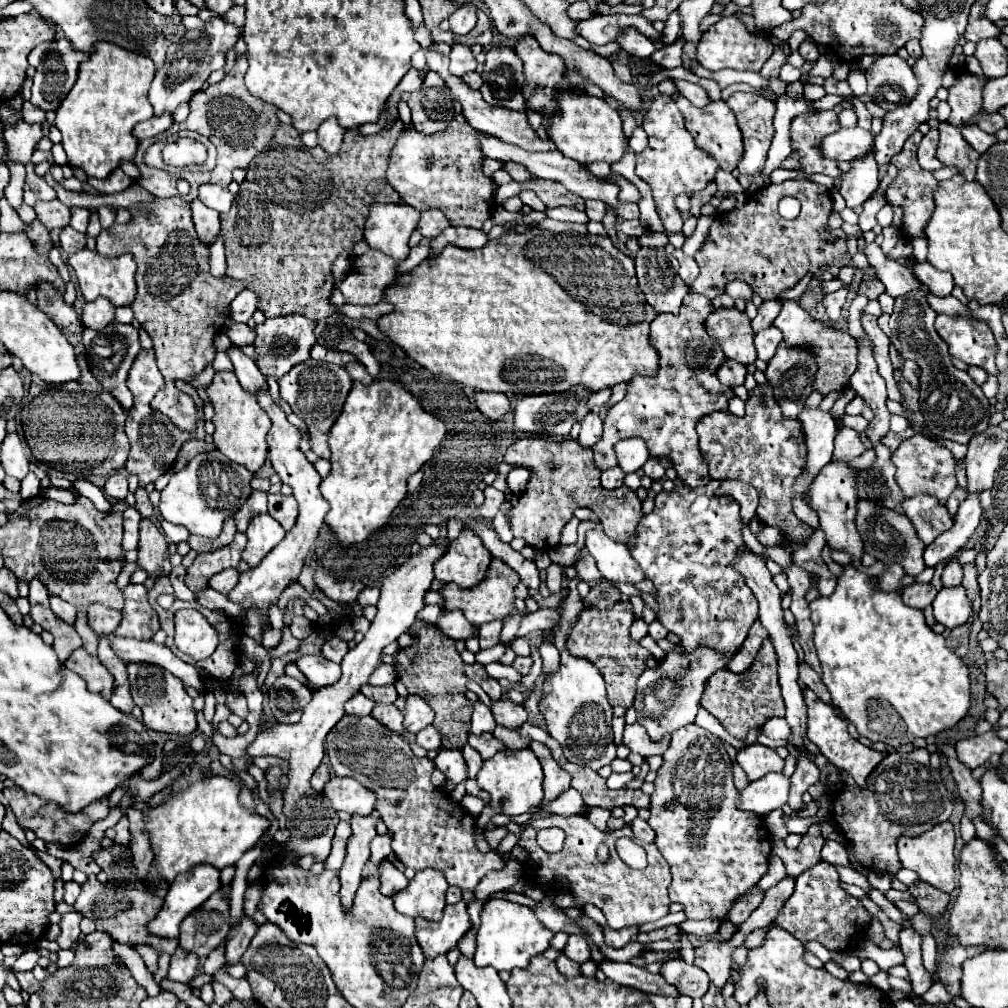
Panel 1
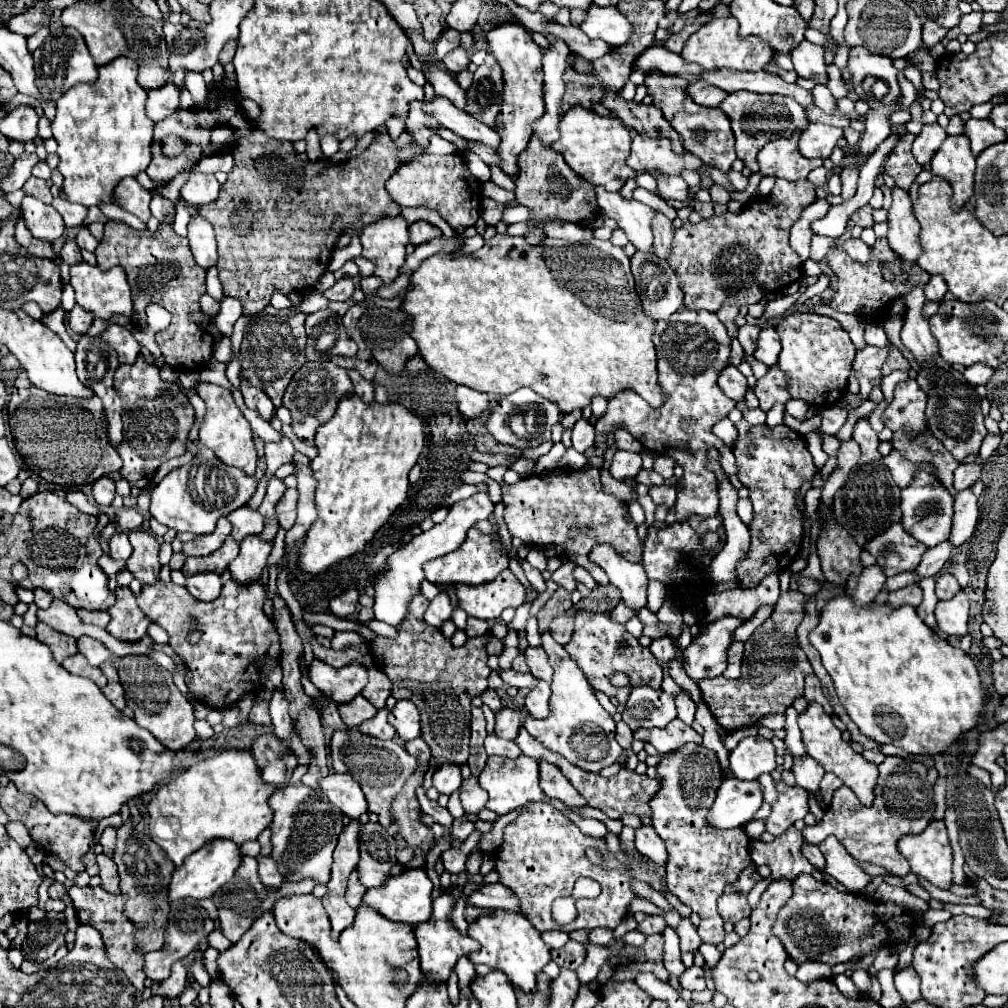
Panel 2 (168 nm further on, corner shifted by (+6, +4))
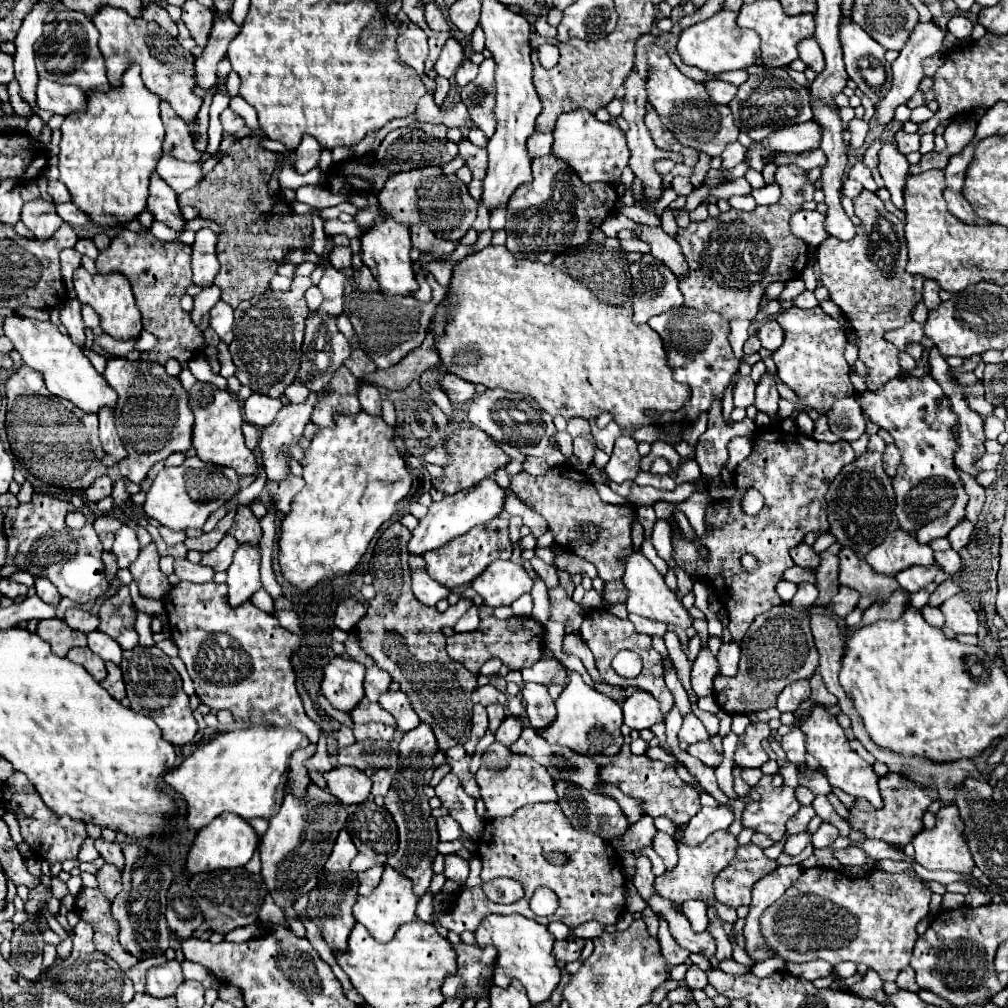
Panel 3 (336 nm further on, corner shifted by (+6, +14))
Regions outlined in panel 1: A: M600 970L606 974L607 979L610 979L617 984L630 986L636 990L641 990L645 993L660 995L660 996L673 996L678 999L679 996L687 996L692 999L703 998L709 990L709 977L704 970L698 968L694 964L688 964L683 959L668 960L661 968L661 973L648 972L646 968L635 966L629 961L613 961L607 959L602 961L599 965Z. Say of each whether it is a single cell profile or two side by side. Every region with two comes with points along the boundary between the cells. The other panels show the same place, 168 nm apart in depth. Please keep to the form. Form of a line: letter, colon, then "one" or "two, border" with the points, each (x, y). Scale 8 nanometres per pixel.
A: two, border (660, 975), (671, 983), (681, 994)

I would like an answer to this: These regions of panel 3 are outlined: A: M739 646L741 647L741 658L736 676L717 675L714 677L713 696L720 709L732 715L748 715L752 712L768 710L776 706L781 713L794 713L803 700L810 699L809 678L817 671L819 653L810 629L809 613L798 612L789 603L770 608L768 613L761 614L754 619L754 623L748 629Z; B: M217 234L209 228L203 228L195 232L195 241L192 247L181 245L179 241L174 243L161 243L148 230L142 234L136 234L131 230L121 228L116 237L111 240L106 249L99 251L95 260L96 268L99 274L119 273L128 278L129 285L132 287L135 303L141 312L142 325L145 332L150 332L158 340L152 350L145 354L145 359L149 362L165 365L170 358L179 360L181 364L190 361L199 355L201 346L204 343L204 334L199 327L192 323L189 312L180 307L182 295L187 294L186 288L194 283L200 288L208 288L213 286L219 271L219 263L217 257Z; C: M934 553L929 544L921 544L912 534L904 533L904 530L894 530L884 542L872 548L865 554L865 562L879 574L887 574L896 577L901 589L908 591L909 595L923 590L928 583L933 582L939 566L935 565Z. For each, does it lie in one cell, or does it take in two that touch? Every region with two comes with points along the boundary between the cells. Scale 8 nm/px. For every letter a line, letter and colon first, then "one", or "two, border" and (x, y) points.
A: two, border (808, 679), (802, 678), (790, 683), (777, 696), (776, 705)
B: two, border (191, 247), (190, 266), (193, 282)
C: two, border (933, 563), (929, 568), (917, 564), (910, 565), (902, 569), (896, 576)

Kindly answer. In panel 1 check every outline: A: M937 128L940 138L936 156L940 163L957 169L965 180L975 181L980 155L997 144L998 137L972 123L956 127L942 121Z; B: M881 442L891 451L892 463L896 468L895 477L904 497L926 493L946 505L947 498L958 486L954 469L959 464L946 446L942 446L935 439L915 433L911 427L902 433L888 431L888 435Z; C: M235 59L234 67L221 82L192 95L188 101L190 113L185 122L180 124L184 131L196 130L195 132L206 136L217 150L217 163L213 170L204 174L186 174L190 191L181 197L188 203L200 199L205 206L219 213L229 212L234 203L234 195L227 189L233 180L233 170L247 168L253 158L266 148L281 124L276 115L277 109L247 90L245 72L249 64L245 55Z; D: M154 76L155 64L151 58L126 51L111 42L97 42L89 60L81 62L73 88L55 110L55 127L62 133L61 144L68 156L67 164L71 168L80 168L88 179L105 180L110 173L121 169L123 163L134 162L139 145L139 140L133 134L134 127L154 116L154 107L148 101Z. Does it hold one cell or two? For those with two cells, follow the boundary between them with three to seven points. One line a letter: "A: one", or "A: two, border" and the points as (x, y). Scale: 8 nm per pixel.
A: two, border (959, 127), (958, 131), (961, 136), (980, 154)
B: two, border (915, 433), (903, 442), (891, 453)
C: two, border (226, 188), (215, 183), (204, 183), (197, 190), (197, 198)
D: one

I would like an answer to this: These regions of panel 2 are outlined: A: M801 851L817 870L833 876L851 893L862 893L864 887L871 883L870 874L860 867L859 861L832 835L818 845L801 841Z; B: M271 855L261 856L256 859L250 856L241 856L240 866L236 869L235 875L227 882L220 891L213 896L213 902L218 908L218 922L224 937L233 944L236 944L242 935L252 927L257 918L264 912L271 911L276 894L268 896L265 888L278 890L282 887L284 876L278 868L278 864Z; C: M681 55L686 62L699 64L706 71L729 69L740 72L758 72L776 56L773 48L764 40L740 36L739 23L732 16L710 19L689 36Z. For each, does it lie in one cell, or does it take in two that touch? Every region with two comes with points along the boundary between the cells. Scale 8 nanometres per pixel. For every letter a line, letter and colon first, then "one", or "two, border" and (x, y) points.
A: two, border (818, 845), (817, 847), (825, 861), (825, 870)
B: two, border (256, 858), (257, 875), (259, 881), (265, 887)
C: one

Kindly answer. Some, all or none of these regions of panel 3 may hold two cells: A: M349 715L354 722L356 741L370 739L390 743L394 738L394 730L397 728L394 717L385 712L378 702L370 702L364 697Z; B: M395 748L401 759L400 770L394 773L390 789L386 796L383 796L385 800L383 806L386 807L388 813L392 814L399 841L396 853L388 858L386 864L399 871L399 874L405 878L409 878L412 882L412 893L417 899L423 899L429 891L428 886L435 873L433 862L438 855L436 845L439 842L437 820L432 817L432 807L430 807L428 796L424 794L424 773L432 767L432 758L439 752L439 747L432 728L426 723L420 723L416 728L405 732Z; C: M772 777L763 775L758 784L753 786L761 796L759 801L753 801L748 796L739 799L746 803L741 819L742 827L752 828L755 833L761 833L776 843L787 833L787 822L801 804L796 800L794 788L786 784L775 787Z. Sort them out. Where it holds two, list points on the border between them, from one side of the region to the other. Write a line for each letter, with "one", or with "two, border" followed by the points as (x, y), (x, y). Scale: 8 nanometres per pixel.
A: two, border (354, 725), (356, 723), (376, 721), (387, 724), (394, 729)
B: one
C: one

